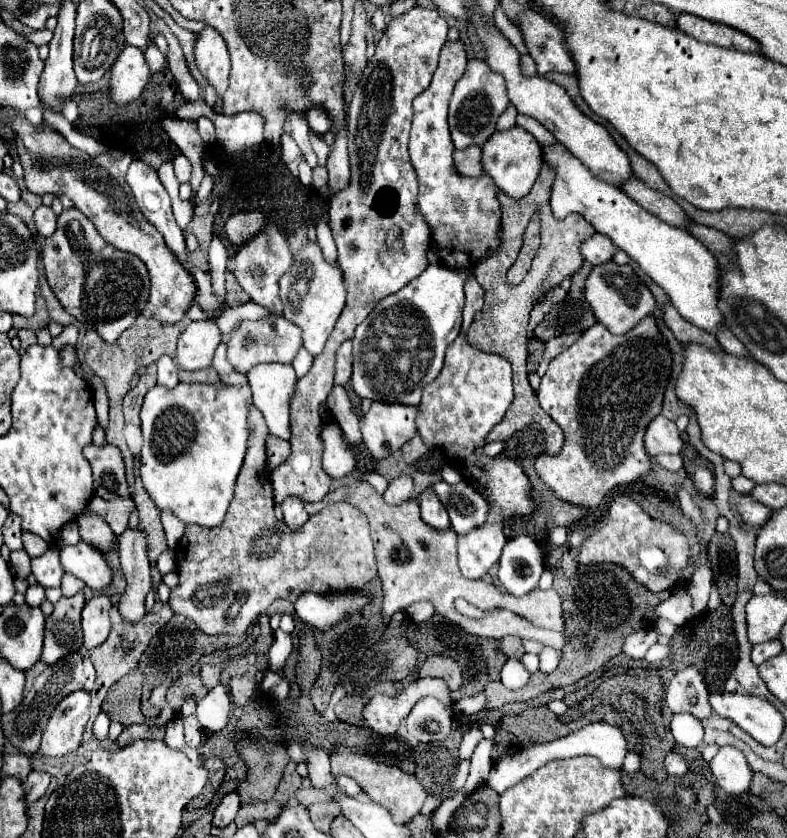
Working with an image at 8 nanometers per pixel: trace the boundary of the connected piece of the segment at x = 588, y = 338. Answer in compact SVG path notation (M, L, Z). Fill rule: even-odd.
M645 317L625 335L613 335L601 323L589 327L579 341L565 353L559 353L541 379L537 391L539 405L563 429L565 443L557 457L537 457L535 471L539 479L563 501L597 509L609 489L621 483L633 483L651 473L653 459L645 449L643 437L649 421L661 413L665 389L671 377L671 349L657 327L655 317Z

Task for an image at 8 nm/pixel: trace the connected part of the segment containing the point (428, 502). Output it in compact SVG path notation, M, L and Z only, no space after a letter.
M425 489L419 495L419 507L421 507L421 519L435 527L435 529L447 529L449 527L449 517L447 509L439 501L439 497L433 493L433 489Z

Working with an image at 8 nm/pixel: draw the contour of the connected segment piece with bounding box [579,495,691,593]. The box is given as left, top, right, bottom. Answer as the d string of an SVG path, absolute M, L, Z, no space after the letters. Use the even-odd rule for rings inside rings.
M619 495L609 505L605 525L595 535L591 535L591 537L585 539L585 543L581 547L581 553L579 553L579 563L581 565L589 565L589 563L619 563L619 565L625 565L633 573L633 579L637 579L649 591L657 593L657 591L663 591L663 589L673 587L673 583L681 575L683 567L687 565L689 549L691 549L691 545L687 543L687 539L677 529L673 529L667 523L661 523L661 521L651 519L631 497ZM649 545L655 545L655 547L663 549L665 555L669 557L669 567L663 573L659 573L659 575L645 571L641 567L639 559L637 559L637 551L641 547L649 547Z

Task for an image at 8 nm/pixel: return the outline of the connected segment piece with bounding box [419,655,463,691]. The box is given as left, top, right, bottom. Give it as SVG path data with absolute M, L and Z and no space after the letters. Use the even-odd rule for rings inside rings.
M429 657L421 671L419 671L419 677L441 677L445 679L445 683L451 687L451 691L457 691L461 689L461 683L463 683L463 677L461 677L461 669L459 665L449 659L449 657Z

